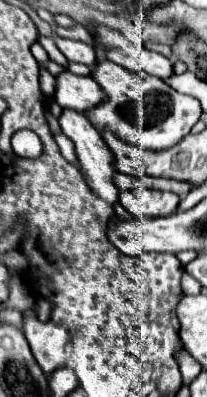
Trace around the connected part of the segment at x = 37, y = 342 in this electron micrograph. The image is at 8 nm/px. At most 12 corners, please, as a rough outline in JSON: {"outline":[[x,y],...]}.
{"outline":[[25,317],[23,333],[47,375],[67,365],[71,333]]}

